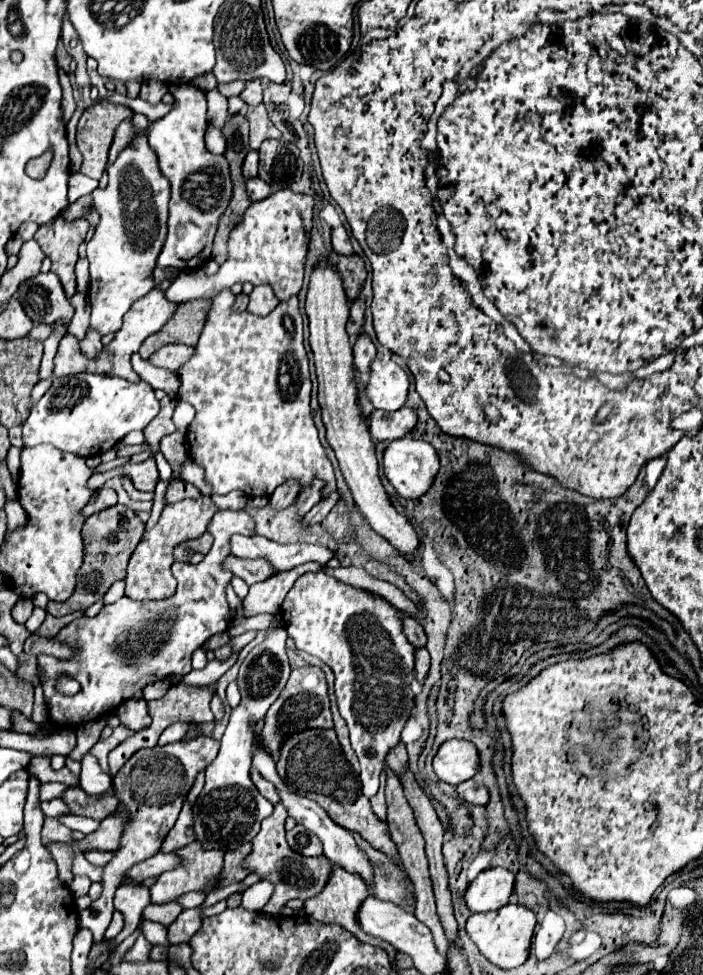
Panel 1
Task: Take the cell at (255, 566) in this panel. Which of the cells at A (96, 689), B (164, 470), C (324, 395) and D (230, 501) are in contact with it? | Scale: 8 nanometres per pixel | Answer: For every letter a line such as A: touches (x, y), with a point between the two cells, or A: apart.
A: touches (224, 568)
B: apart
C: apart
D: apart

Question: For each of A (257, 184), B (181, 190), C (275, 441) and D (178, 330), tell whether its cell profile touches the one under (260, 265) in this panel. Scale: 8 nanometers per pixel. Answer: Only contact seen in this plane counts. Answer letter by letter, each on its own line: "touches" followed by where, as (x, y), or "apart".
A: touches (262, 198)
B: touches (190, 269)
C: touches (219, 292)
D: touches (196, 298)

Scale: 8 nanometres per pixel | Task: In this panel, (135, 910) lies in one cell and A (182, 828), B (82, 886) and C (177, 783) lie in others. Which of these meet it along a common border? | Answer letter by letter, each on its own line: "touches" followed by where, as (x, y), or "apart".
A: apart
B: apart
C: touches (113, 896)

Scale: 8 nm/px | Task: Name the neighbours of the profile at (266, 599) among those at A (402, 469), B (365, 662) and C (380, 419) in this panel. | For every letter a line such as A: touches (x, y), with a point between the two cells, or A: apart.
A: apart
B: touches (293, 584)
C: apart

